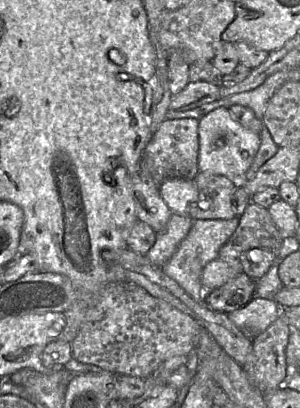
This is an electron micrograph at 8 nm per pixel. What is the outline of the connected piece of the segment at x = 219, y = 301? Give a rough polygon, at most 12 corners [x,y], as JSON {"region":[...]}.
{"region":[[240,272],[203,303],[230,314],[253,298],[256,280]]}

